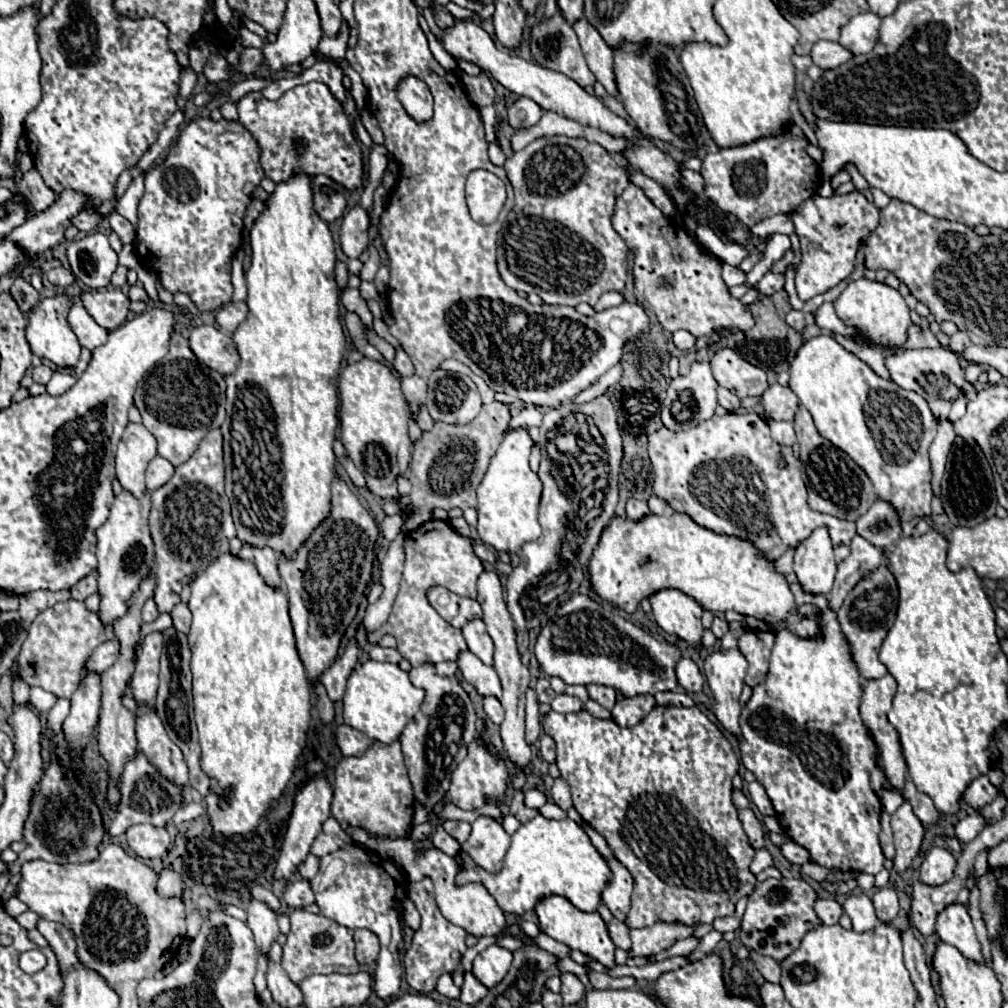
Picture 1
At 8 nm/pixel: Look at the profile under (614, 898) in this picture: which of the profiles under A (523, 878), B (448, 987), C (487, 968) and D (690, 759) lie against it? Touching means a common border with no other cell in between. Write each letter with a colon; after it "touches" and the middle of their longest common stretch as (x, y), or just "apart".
A: touches (608, 881)
B: apart
C: apart
D: touches (632, 885)

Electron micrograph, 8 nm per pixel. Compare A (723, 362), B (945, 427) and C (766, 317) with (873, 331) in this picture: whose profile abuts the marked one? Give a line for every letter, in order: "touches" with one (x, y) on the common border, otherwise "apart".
A: apart
B: apart
C: apart

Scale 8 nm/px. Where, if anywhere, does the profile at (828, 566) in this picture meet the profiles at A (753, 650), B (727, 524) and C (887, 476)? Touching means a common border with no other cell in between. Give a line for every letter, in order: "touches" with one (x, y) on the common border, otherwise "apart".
A: apart
B: touches (816, 529)
C: apart

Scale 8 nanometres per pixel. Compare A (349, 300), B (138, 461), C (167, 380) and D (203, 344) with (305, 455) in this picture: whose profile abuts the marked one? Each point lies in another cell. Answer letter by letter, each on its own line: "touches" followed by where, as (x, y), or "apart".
A: touches (340, 302)
B: apart
C: touches (225, 400)
D: touches (237, 353)

